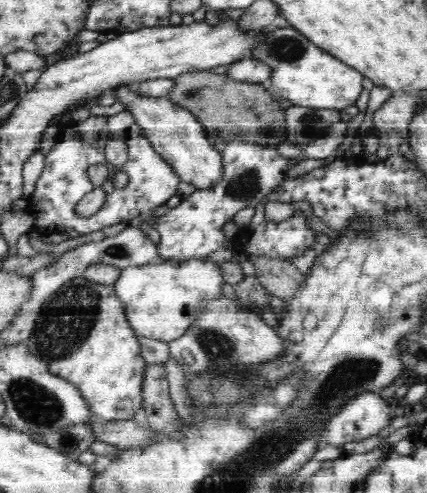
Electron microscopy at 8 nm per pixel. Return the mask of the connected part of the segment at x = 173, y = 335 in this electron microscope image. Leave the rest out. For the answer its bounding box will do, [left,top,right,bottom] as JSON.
[114,257,226,344]

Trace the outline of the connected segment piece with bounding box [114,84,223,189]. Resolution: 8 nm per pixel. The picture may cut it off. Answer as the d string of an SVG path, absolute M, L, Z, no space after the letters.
M134 84L120 85L115 90L114 100L122 102L135 121L144 129L144 134L153 149L164 159L184 182L194 184L196 189L212 189L223 177L223 155L218 144L212 144L204 126L188 110L170 101L168 97L146 97L140 95Z

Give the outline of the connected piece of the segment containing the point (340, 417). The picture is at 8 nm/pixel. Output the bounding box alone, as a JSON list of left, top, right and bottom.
[320,394,392,446]

